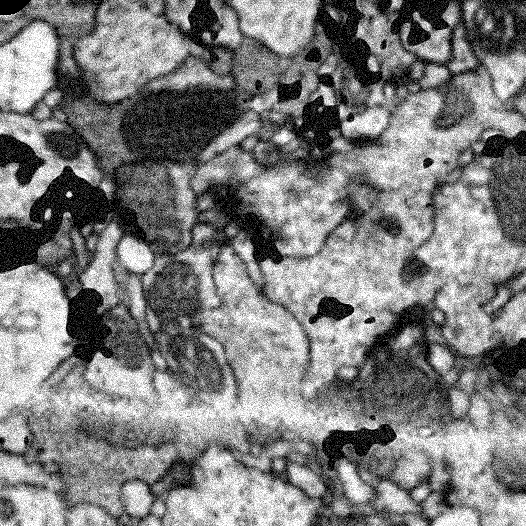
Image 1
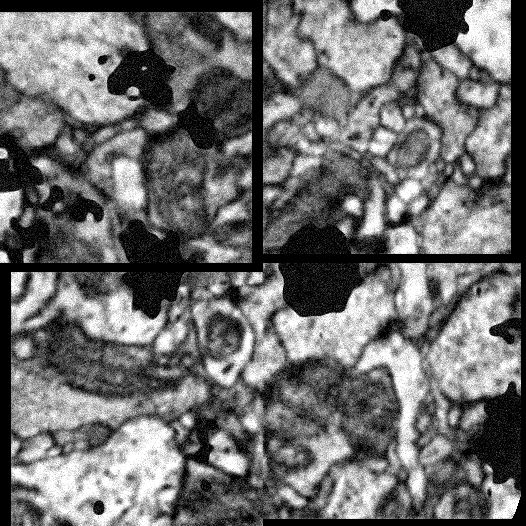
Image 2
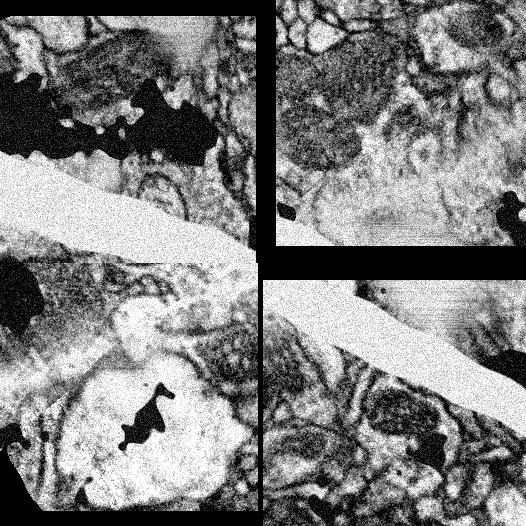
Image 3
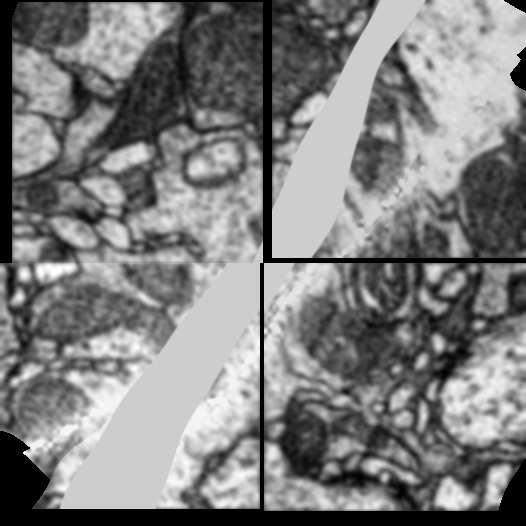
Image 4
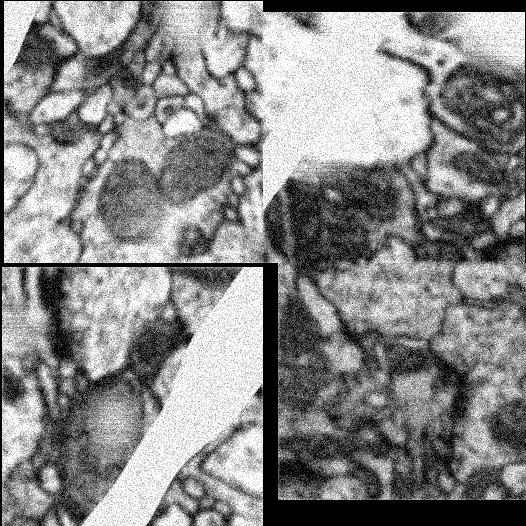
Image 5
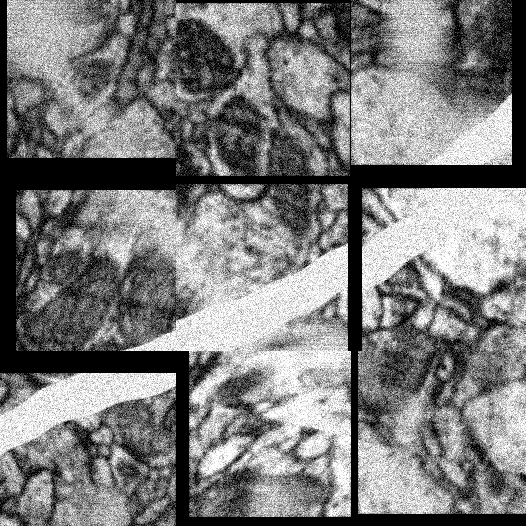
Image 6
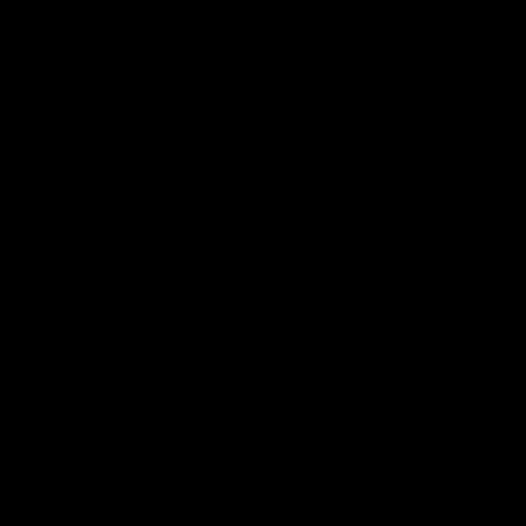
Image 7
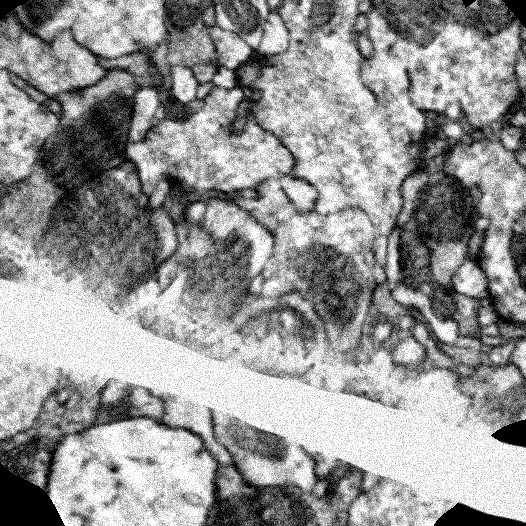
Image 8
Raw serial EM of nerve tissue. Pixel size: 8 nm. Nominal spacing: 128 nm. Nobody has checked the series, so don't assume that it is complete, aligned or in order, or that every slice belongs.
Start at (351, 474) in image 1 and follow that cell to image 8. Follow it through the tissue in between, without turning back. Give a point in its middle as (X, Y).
(393, 271)

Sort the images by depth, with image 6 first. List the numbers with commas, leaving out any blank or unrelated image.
6, 3, 5, 4, 8, 1, 2

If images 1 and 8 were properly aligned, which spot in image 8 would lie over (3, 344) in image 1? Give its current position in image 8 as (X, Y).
(132, 510)

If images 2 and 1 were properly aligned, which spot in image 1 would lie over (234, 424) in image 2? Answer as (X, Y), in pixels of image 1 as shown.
(291, 452)

